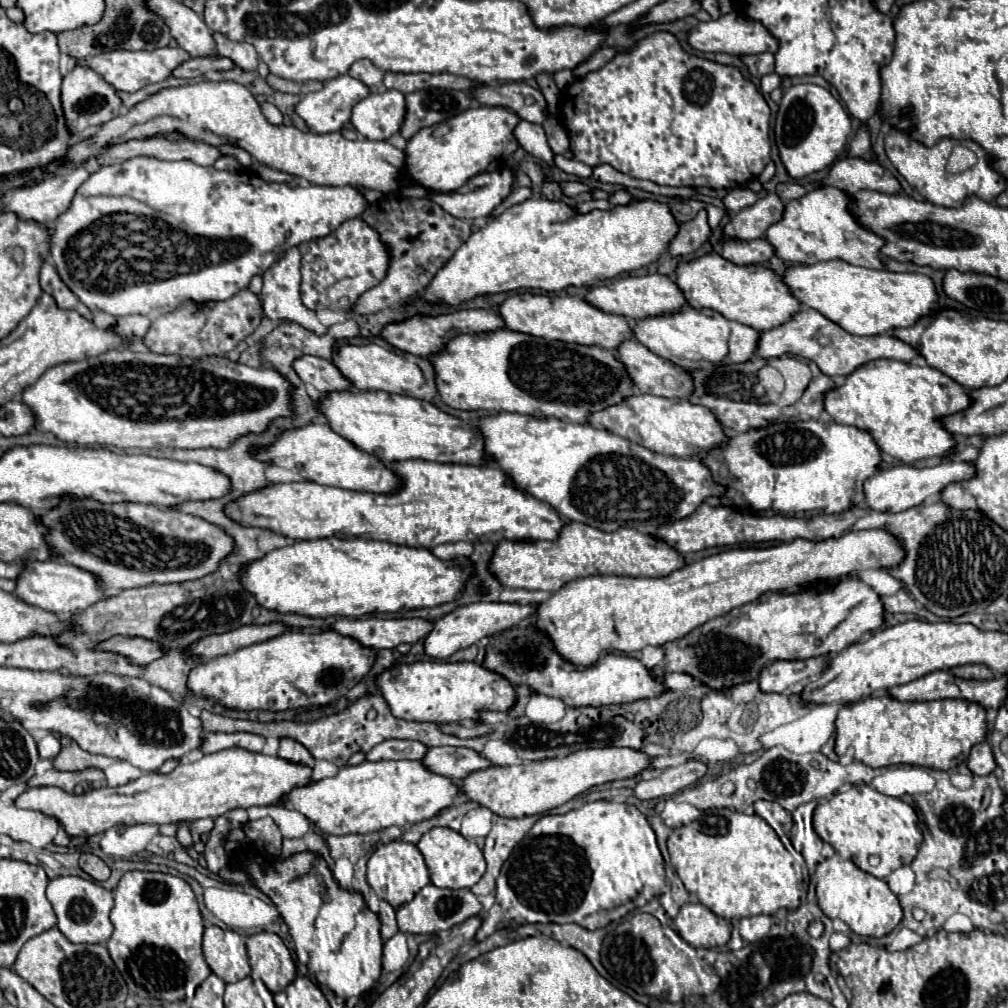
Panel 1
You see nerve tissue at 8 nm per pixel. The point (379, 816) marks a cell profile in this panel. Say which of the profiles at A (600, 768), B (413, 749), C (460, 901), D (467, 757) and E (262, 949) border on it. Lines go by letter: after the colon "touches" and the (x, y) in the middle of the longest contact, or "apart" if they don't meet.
A: touches (461, 789)
B: touches (393, 759)
C: apart
D: touches (439, 773)
E: apart

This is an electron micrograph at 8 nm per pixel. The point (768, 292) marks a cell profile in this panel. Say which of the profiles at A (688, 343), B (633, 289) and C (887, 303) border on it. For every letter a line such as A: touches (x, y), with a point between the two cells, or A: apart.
A: touches (724, 317)
B: touches (681, 291)
C: touches (789, 291)

